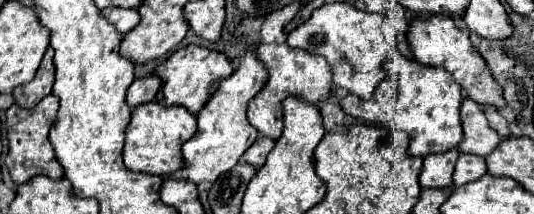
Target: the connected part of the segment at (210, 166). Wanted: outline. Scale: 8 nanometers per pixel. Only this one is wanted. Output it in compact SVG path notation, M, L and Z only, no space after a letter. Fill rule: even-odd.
M249 50L239 68L221 82L219 90L211 96L207 106L197 114L197 132L183 144L183 168L169 174L171 180L185 180L193 184L215 182L223 172L231 170L245 150L255 142L257 130L247 120L247 102L257 94L267 80L265 66L257 60L255 52Z

